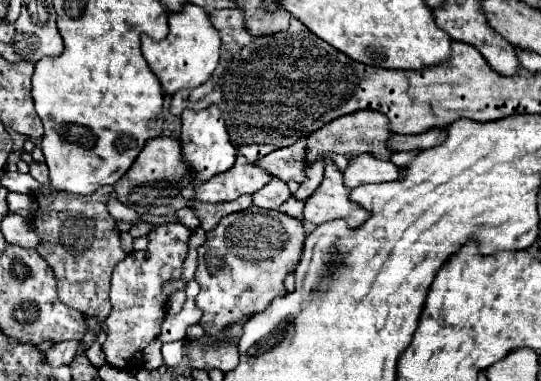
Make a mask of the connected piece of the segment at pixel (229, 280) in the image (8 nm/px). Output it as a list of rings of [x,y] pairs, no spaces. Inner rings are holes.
[[[248,208],[242,212],[234,212],[224,216],[216,228],[206,232],[206,242],[198,248],[198,268],[196,268],[196,282],[200,284],[200,294],[196,296],[196,306],[202,310],[200,326],[208,336],[220,338],[222,332],[254,314],[264,312],[272,298],[284,296],[284,278],[288,272],[292,272],[298,264],[298,258],[302,254],[306,230],[304,224],[296,218],[282,214],[278,210],[262,210],[262,208]]]

